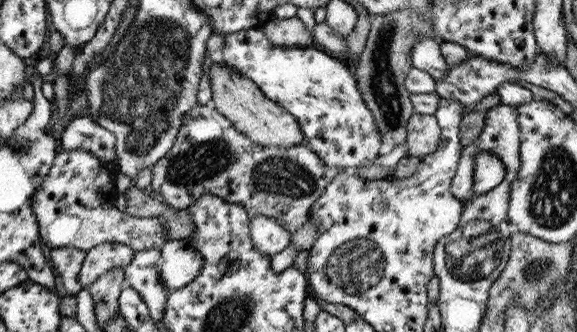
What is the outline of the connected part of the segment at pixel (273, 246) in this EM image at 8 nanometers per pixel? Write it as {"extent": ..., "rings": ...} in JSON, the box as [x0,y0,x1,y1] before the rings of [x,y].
{"extent":[249,215,291,257],"rings":[[[254,215],[249,220],[249,233],[255,250],[269,257],[285,250],[290,244],[291,232],[262,215]]]}

